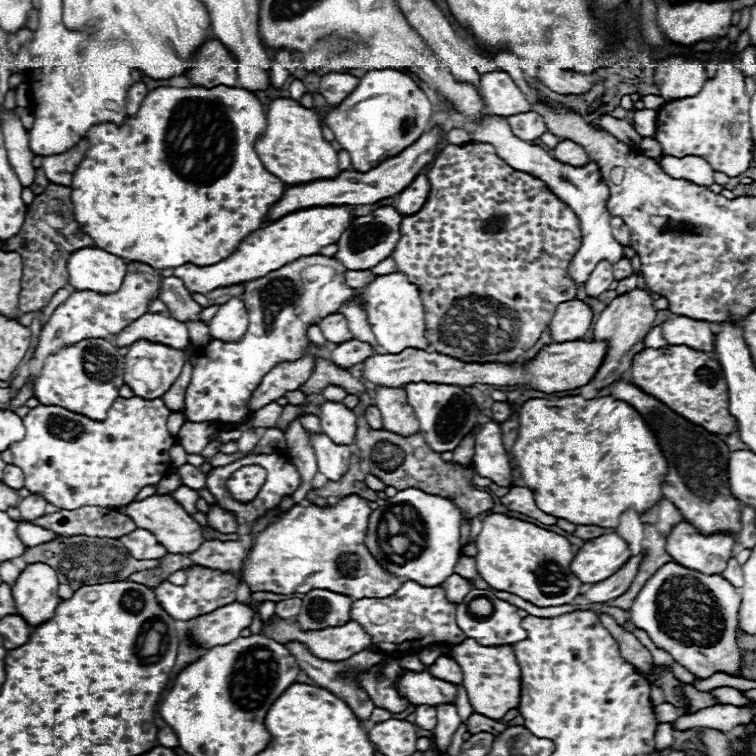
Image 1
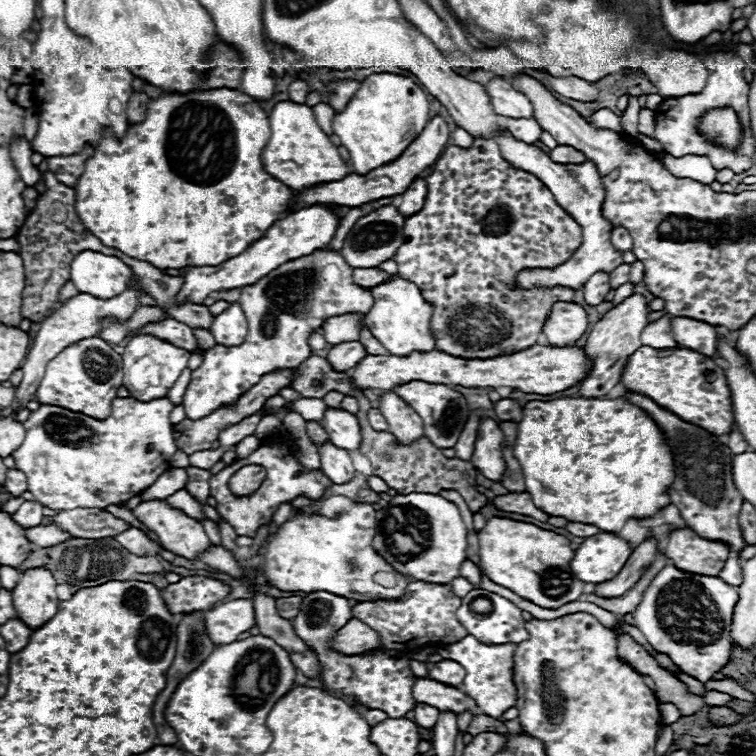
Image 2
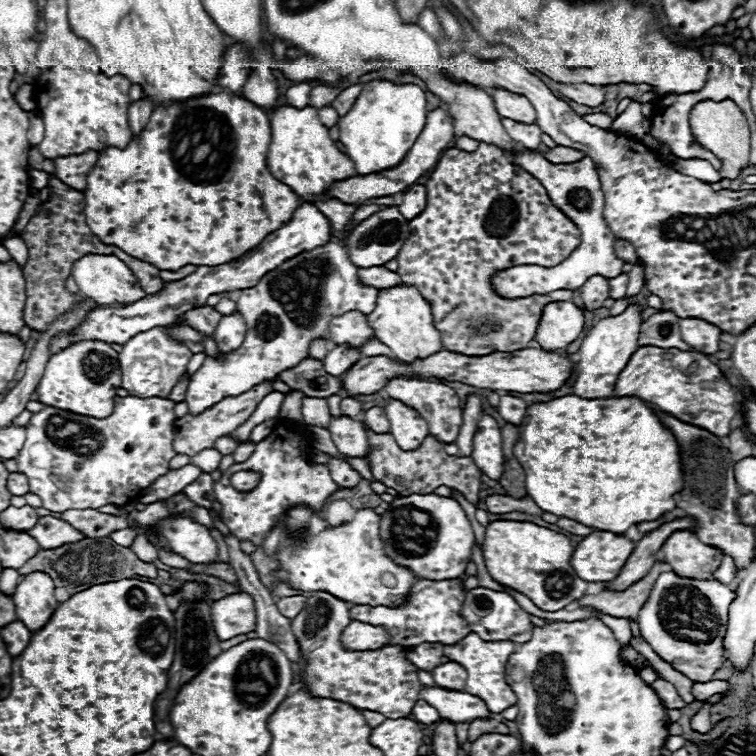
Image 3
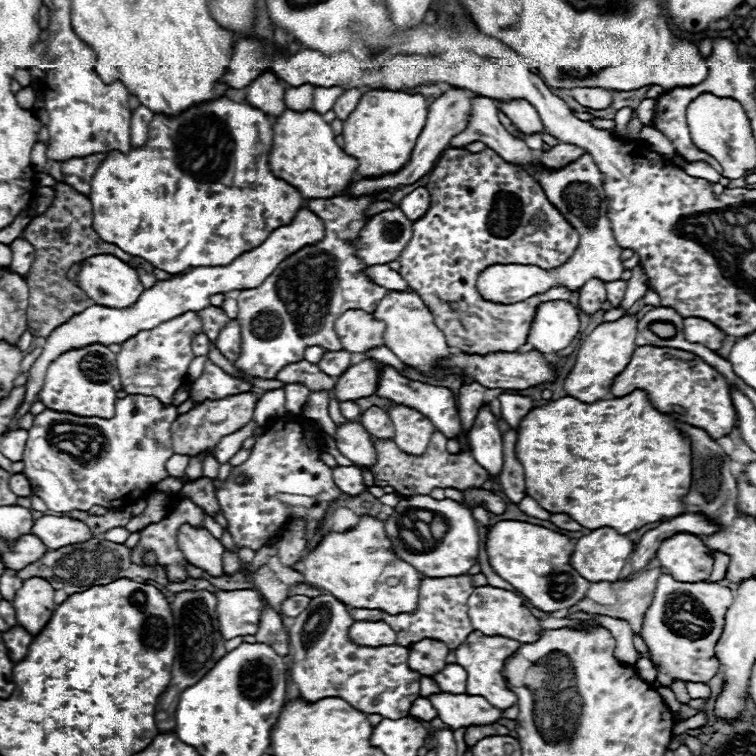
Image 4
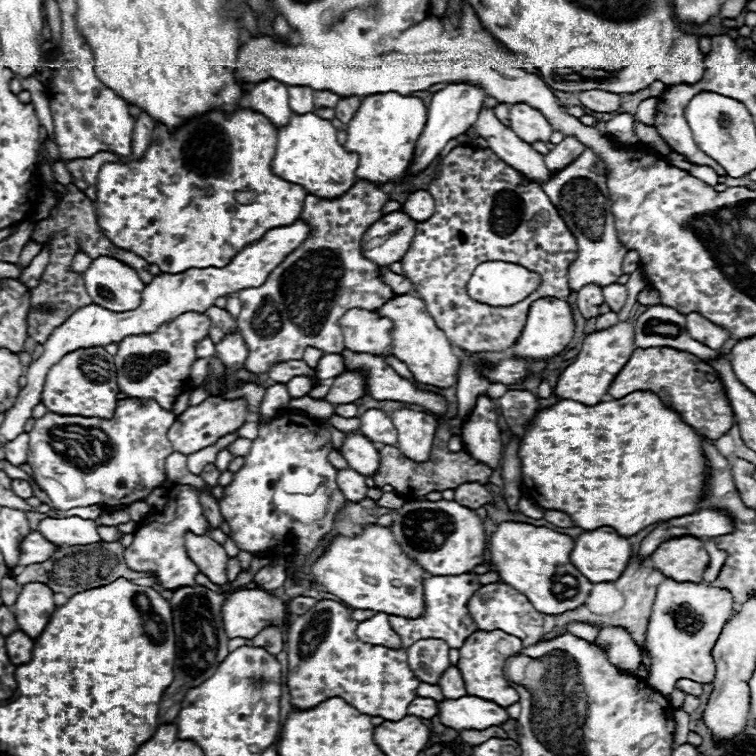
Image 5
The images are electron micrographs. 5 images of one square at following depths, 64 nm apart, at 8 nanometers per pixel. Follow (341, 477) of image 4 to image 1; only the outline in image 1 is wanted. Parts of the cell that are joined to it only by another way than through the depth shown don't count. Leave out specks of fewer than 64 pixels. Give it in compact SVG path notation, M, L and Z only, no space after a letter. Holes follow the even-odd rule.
M324 432L308 436L310 436L310 446L314 448L316 454L318 472L324 474L328 480L340 478L350 466L350 448L332 442Z

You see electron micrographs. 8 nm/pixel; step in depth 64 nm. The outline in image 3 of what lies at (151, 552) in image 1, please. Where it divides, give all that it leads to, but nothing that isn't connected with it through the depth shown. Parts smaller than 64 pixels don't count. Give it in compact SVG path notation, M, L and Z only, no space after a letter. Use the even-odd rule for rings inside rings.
M126 528L126 530L116 530L114 534L110 534L110 538L114 540L114 542L118 542L120 546L126 546L126 548L130 548L132 546L132 542L134 542L134 538L138 536L138 530L136 528Z

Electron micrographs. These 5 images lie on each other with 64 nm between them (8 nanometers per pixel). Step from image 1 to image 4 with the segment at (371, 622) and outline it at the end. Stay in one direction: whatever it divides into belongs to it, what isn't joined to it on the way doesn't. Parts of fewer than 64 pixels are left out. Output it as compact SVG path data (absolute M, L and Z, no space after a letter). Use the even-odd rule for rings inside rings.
M454 576L454 578L422 578L418 588L418 606L414 612L402 612L402 614L388 614L382 610L370 610L370 608L350 608L350 616L354 620L370 620L378 622L384 620L394 632L396 642L400 646L412 646L414 642L420 642L422 638L440 640L450 646L450 650L458 648L466 636L474 630L470 624L470 618L466 614L466 600L472 594L472 576Z

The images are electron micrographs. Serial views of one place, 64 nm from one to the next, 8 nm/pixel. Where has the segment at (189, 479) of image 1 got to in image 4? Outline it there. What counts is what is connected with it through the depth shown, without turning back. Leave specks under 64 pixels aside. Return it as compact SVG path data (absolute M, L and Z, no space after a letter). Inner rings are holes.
M202 476L202 478L194 480L194 482L188 482L182 488L182 494L186 498L190 498L196 506L200 506L210 516L216 516L216 512L220 510L218 500L216 500L216 492L214 492L214 482L210 478L206 478L206 476Z

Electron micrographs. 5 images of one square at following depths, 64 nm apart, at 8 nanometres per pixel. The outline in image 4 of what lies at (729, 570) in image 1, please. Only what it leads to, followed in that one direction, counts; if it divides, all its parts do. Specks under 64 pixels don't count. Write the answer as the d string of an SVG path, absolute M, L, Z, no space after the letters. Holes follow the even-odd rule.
M714 552L714 570L710 574L710 582L720 582L726 578L726 572L728 572L728 564L730 564L730 558L722 552Z

